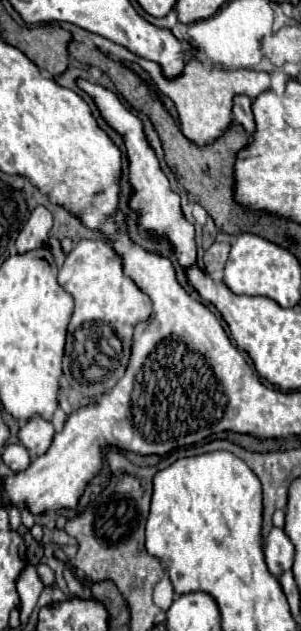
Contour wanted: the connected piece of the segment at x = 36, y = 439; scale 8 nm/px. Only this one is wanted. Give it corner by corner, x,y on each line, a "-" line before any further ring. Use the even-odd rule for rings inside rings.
33,417
21,425
19,441
23,447
27,447
27,451
43,455
51,447
53,435
55,435
55,427
51,421
41,419
41,417

